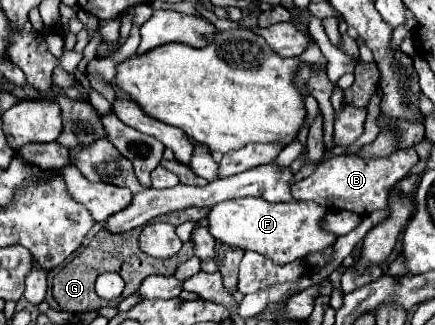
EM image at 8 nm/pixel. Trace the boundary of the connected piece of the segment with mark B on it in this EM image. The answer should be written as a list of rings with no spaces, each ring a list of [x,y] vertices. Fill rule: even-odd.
[[[413,149],[397,151],[397,153],[391,153],[389,157],[371,157],[371,159],[365,159],[357,153],[339,155],[339,157],[323,161],[311,177],[293,183],[293,199],[333,203],[333,207],[337,209],[349,209],[363,217],[375,209],[385,207],[391,187],[409,173],[411,165],[415,165]]]

